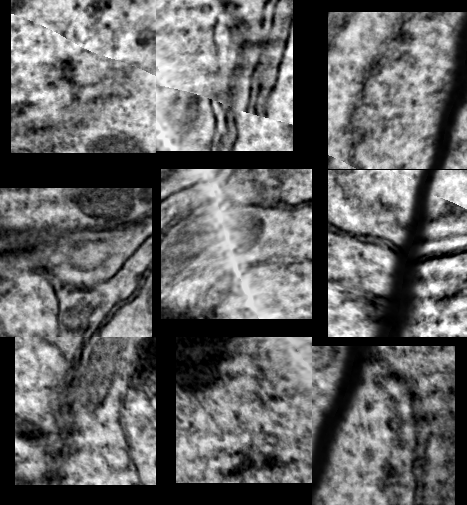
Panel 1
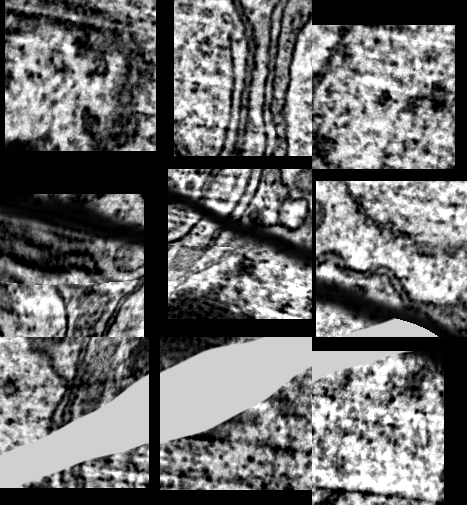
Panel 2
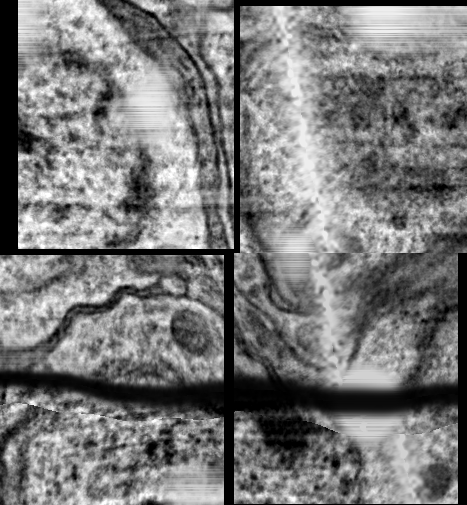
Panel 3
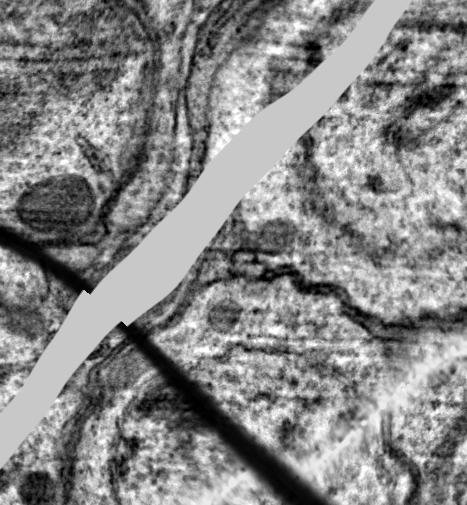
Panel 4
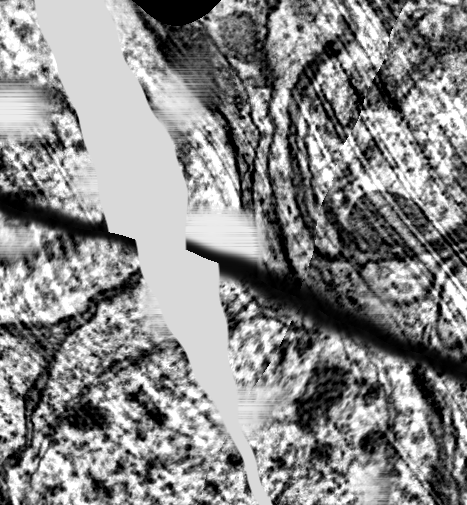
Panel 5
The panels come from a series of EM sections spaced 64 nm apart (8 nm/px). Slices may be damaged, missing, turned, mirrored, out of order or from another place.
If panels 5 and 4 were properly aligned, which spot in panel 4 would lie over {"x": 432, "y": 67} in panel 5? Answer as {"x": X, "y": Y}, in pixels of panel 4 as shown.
{"x": 40, "y": 73}

